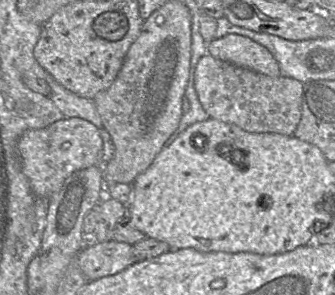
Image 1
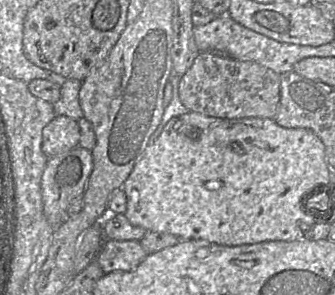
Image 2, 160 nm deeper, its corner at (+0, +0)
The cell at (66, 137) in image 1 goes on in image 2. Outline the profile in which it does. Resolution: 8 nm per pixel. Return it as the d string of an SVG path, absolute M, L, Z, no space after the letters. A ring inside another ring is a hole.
M56 116L42 131L42 151L48 158L77 147L79 141L79 124L67 116Z

